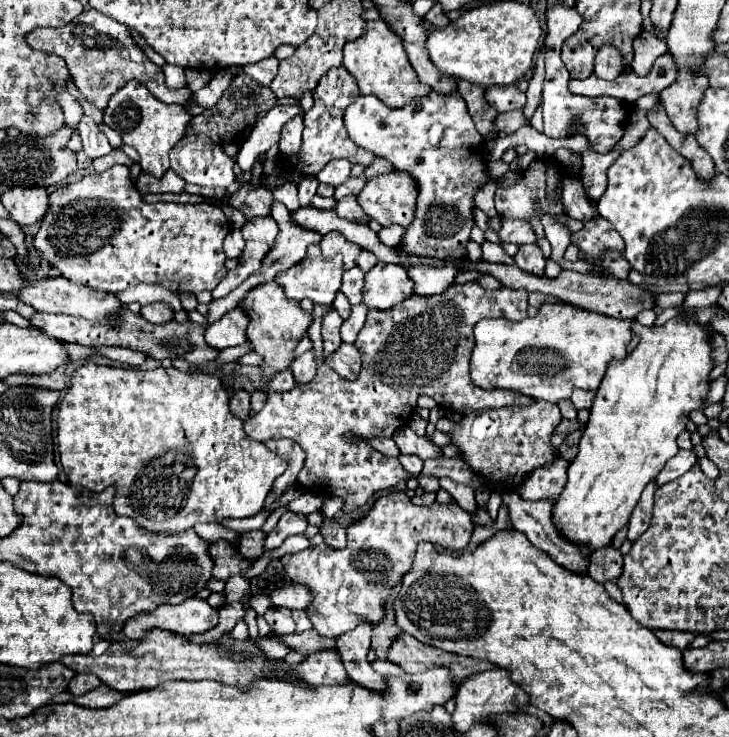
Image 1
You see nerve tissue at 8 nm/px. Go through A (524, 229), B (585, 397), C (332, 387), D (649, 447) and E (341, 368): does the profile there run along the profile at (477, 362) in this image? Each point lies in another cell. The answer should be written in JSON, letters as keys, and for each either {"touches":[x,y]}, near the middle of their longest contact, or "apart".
{"A":"apart","B":{"touches":[580,388]},"C":{"touches":[471,353]},"D":{"touches":[606,370]},"E":"apart"}

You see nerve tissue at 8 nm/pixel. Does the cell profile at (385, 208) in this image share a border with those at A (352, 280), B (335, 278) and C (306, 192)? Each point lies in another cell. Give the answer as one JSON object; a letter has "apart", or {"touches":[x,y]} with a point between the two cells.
{"A":"apart","B":"apart","C":"apart"}

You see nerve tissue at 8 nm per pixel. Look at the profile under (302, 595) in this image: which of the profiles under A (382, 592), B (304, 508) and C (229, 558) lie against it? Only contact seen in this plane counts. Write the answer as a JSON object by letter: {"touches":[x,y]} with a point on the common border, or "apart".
{"A":{"touches":[307,590]},"B":"apart","C":"apart"}

